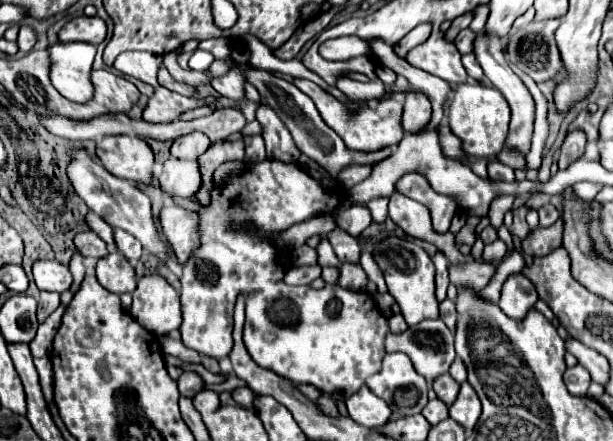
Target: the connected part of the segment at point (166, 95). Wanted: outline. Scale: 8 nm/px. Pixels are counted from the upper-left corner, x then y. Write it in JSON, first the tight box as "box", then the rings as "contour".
{"box":[142,83,202,123],"contour":[[[156,83],[154,95],[148,99],[148,105],[142,113],[142,119],[148,123],[172,123],[176,121],[184,111],[200,107],[202,101],[196,97],[184,97],[180,93],[174,93],[166,87],[160,87]]]}

